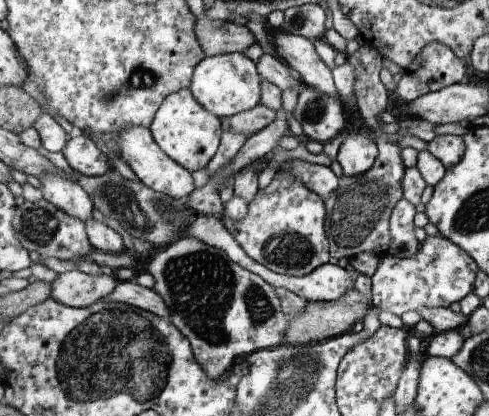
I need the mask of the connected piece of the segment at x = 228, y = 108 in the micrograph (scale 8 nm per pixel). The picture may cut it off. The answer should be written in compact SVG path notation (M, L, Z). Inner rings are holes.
M243 53L223 54L206 57L198 64L194 69L189 89L206 110L217 115L218 118L230 118L263 104L261 80L257 64L246 58Z

